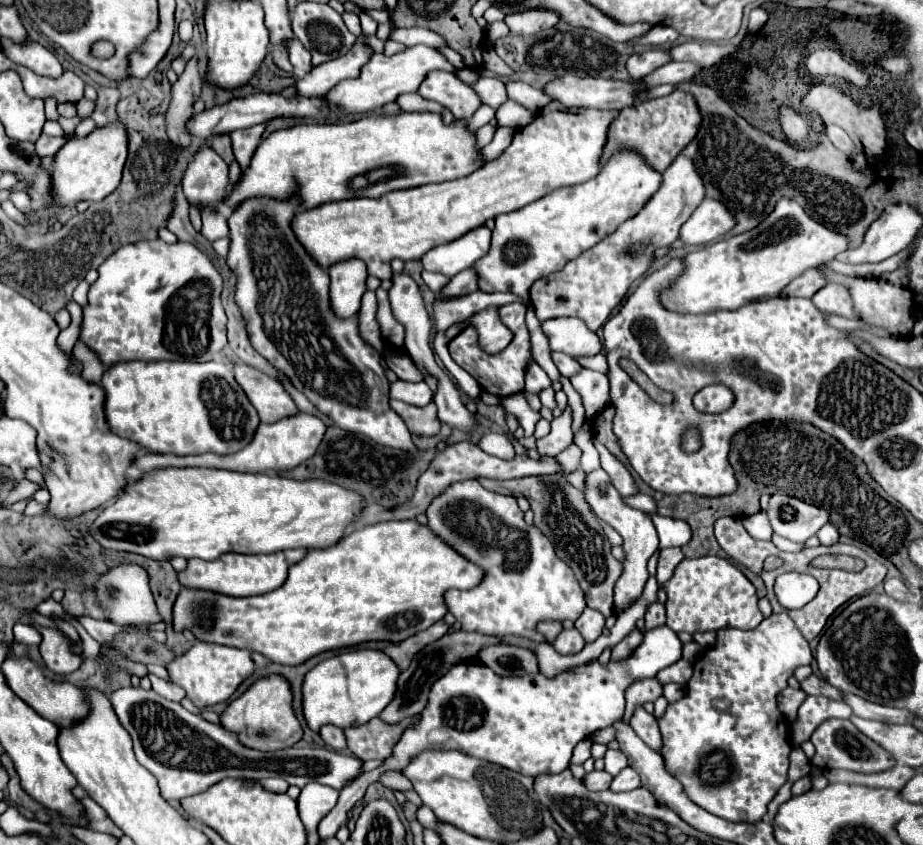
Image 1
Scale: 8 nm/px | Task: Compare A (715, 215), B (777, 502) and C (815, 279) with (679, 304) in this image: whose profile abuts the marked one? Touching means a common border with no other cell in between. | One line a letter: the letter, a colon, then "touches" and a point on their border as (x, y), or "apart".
A: touches (716, 239)
B: apart
C: touches (797, 276)

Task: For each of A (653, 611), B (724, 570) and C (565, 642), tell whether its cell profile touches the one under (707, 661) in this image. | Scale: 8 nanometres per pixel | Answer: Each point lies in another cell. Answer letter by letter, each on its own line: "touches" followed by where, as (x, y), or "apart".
A: apart
B: touches (740, 628)
C: apart

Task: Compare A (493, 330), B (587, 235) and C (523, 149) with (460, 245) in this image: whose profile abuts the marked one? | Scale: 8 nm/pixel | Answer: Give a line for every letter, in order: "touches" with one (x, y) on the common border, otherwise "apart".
A: apart
B: touches (488, 249)
C: touches (451, 240)

